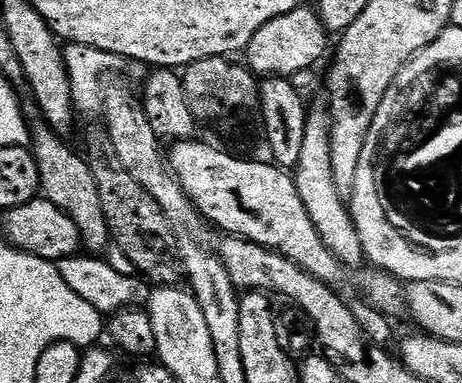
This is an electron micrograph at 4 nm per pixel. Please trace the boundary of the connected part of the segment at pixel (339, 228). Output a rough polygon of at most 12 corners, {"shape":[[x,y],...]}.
{"shape":[[312,105],[294,170],[298,195],[341,265],[362,239],[330,159],[332,118]]}

